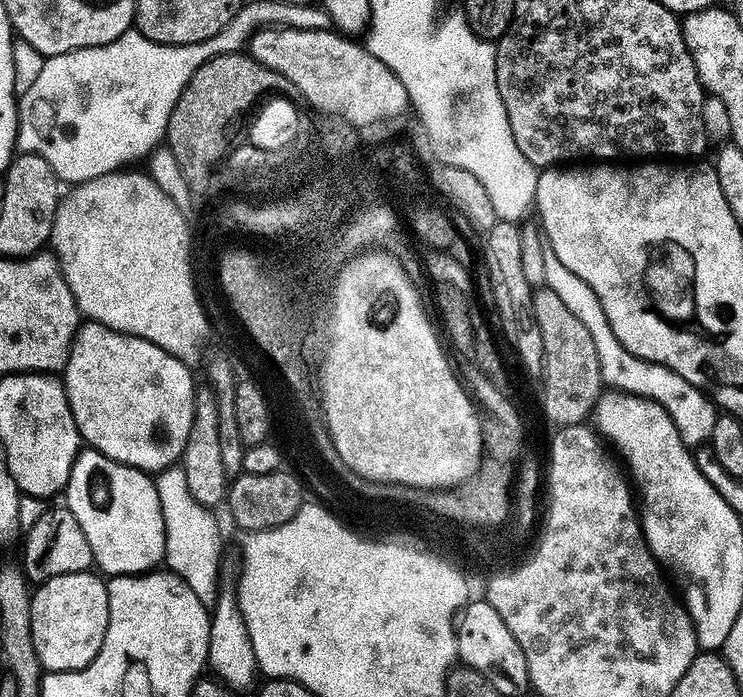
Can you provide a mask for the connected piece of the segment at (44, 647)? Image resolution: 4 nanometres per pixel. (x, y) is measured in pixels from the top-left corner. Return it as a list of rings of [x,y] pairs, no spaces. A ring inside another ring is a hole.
[[[95,571],[66,574],[35,589],[32,597],[34,650],[45,673],[86,670],[98,658],[109,626],[108,586]]]

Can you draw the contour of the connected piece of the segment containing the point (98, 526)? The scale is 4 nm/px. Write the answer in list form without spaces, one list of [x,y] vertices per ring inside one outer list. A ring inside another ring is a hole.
[[[85,447],[73,463],[67,496],[66,507],[78,518],[78,526],[82,526],[82,534],[86,534],[86,542],[90,542],[96,559],[95,567],[105,577],[142,576],[157,571],[165,563],[166,518],[162,514],[162,498],[158,498],[155,479],[149,473],[114,462],[96,449]]]

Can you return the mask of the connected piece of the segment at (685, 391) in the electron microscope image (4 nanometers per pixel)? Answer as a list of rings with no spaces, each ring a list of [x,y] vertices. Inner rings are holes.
[[[543,230],[539,234],[539,238],[542,254],[545,255],[547,276],[545,285],[558,294],[562,302],[565,302],[566,306],[585,323],[587,330],[593,335],[605,385],[615,391],[627,392],[631,396],[640,396],[662,405],[675,422],[685,445],[689,448],[705,445],[711,439],[719,416],[715,403],[701,389],[687,382],[681,375],[674,374],[666,367],[647,363],[630,354],[614,334],[613,328],[606,318],[605,310],[602,309],[601,300],[594,294],[594,290],[590,289],[582,278],[578,278],[576,274],[566,269],[561,259],[554,253],[553,244]]]

